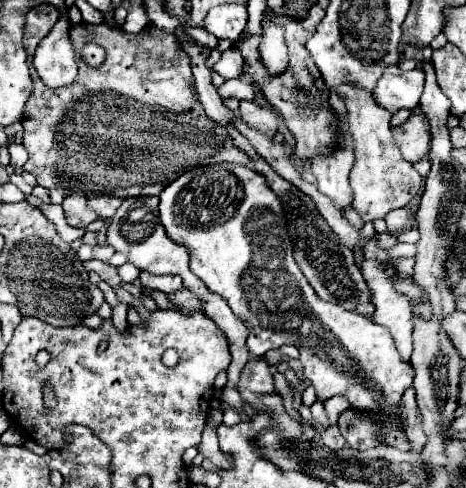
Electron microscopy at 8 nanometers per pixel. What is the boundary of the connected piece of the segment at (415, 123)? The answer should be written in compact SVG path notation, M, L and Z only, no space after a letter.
M411 114L407 122L393 126L393 142L399 148L401 156L411 164L415 164L421 156L427 156L431 134L425 116Z

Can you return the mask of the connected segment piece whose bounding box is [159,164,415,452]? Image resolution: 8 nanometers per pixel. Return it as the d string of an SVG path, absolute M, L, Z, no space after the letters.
M239 164L201 166L173 180L159 198L159 220L167 236L189 250L191 272L199 276L209 290L223 296L235 316L241 318L243 324L249 328L247 348L251 350L251 354L261 358L267 350L279 348L283 344L297 346L303 374L311 380L319 402L325 402L333 396L347 398L349 408L371 416L371 420L379 426L381 444L399 448L403 452L411 450L405 428L399 420L401 396L415 378L411 364L401 360L393 336L387 328L337 304L325 302L313 292L293 258L281 202L267 186L265 178L249 166Z

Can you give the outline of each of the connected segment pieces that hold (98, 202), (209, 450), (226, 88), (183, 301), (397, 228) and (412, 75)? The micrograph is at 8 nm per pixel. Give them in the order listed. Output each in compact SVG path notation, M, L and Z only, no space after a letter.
M97 196L97 198L91 198L87 202L87 206L91 206L91 210L95 210L99 214L99 218L103 220L109 220L115 210L121 206L121 198L115 198L115 196Z
M205 426L203 432L203 440L199 444L199 454L203 454L205 458L209 458L217 468L233 468L233 462L225 458L225 454L219 450L219 442L217 442L217 434L213 426Z
M235 78L235 80L225 80L219 88L221 98L237 98L237 100L253 100L255 96L255 86L247 82L245 78Z
M181 288L175 296L171 296L169 298L169 302L173 304L173 306L179 306L179 308L183 308L183 310L201 310L201 302L199 302L199 298L195 298L187 288Z
M399 208L399 210L389 212L387 218L385 218L385 222L387 222L387 230L389 230L391 234L395 234L395 232L401 232L401 230L413 226L415 218L413 218L413 212L411 212L411 210Z
M387 66L385 74L379 78L377 86L373 88L375 102L395 114L401 108L413 110L419 104L419 96L423 92L425 74L421 68L411 72L403 72L397 66Z

